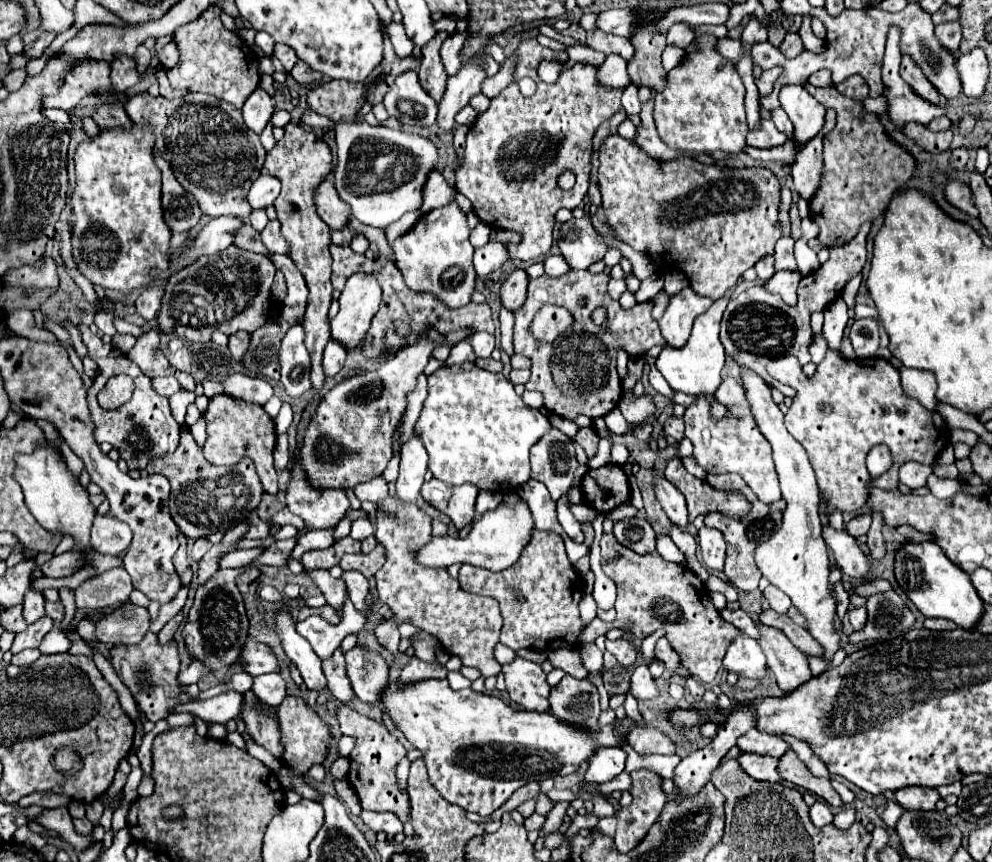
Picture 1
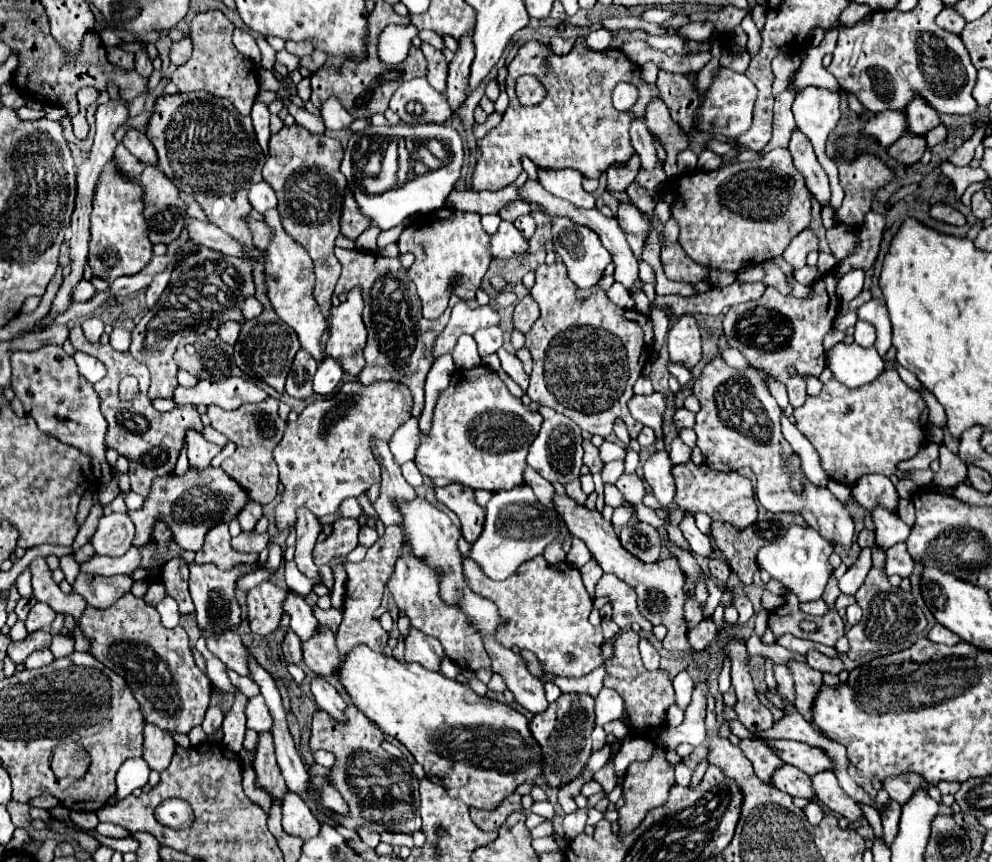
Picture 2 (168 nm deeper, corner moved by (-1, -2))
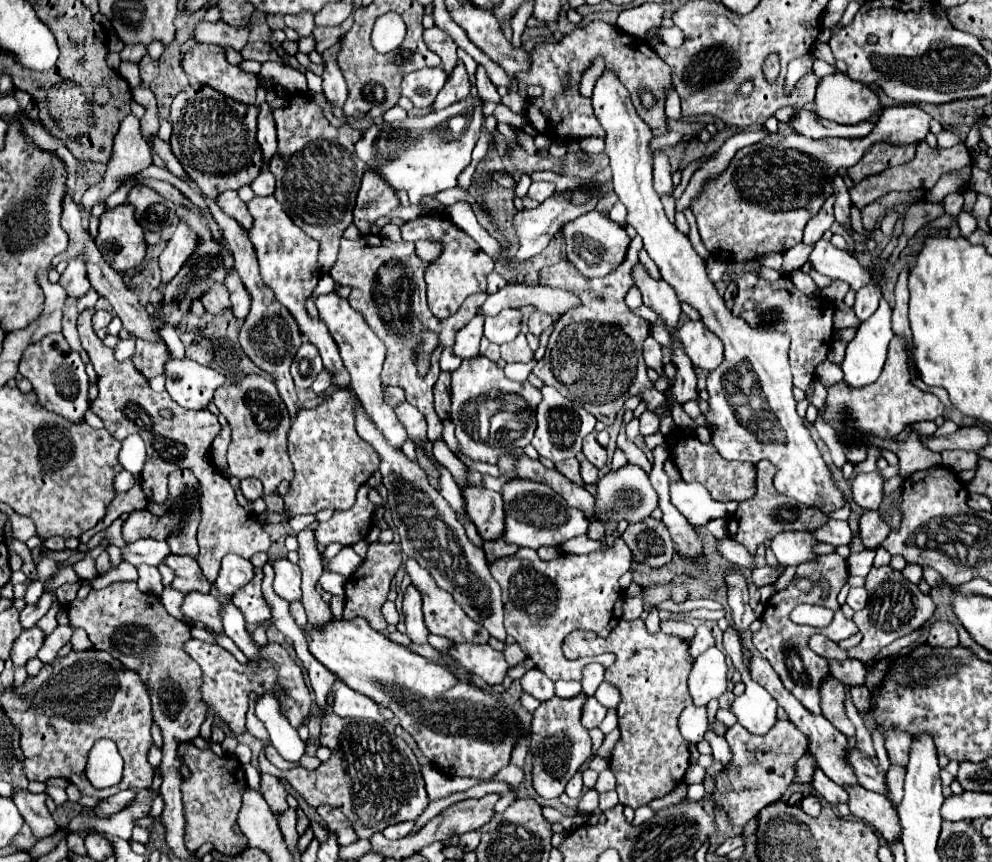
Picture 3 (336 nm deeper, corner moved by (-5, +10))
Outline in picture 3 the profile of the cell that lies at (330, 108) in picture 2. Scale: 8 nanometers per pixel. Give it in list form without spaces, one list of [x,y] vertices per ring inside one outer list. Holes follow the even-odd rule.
[[[335,44],[331,50],[323,52],[323,58],[327,60],[325,72],[323,72],[323,94],[335,106],[343,106],[347,100],[347,84],[337,66],[337,52],[339,52],[339,44]]]

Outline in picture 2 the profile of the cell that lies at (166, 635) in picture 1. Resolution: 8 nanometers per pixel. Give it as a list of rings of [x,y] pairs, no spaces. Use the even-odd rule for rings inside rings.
[[[175,556],[163,564],[163,584],[165,590],[171,598],[177,600],[179,612],[182,615],[190,614],[195,611],[195,606],[191,596],[189,596],[189,566],[181,556]]]

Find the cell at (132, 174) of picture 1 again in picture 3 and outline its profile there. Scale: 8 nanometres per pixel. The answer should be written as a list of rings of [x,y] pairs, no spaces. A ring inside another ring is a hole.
[[[129,204],[107,210],[101,216],[95,242],[103,258],[117,272],[131,270],[145,258],[147,244],[143,238],[143,228],[137,224],[135,208],[131,208]]]

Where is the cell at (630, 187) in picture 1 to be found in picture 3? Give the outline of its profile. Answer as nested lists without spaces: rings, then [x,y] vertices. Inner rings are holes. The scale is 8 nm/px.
[[[899,106],[897,110],[883,110],[881,120],[875,124],[871,134],[865,138],[807,138],[799,134],[791,136],[769,136],[757,144],[751,144],[747,148],[741,148],[735,158],[731,160],[729,168],[713,182],[707,184],[701,198],[697,198],[691,206],[691,212],[697,220],[697,228],[701,234],[701,240],[705,248],[727,262],[749,262],[757,260],[771,252],[787,252],[795,244],[803,240],[803,228],[805,224],[821,210],[827,196],[833,194],[833,176],[843,170],[855,166],[869,146],[877,142],[887,144],[917,144],[925,140],[929,132],[931,116],[917,106]]]

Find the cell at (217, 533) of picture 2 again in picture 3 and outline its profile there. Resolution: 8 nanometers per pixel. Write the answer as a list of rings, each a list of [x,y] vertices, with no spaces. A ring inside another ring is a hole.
[[[95,308],[83,310],[79,316],[79,324],[77,324],[81,344],[87,350],[87,354],[91,356],[91,362],[93,362],[95,372],[99,376],[99,396],[97,396],[97,400],[93,400],[91,410],[103,420],[105,430],[113,438],[123,440],[129,434],[139,434],[143,438],[143,442],[147,444],[147,462],[141,472],[141,488],[143,488],[147,500],[157,502],[157,504],[167,502],[167,496],[169,496],[167,476],[173,470],[187,468],[197,476],[197,480],[201,482],[201,490],[203,490],[201,536],[197,536],[201,552],[199,552],[197,564],[199,564],[203,576],[209,582],[215,582],[219,568],[221,568],[221,560],[225,554],[237,554],[237,556],[249,560],[255,552],[269,550],[269,544],[271,544],[269,534],[261,528],[259,522],[255,522],[255,518],[247,510],[243,510],[237,504],[235,492],[233,492],[229,480],[213,466],[213,462],[209,458],[211,442],[219,434],[221,424],[219,424],[217,416],[213,416],[209,410],[187,410],[187,408],[175,404],[167,392],[153,392],[147,378],[135,370],[131,360],[117,362],[113,356],[113,350],[103,346],[103,342],[95,334],[95,330],[91,326],[93,314],[95,314]],[[161,408],[171,408],[173,418],[165,420],[159,414]]]

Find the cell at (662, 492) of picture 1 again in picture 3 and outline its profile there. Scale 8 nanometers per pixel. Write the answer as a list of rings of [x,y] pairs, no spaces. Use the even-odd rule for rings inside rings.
[[[725,538],[725,540],[719,540],[717,548],[719,548],[719,554],[723,558],[727,558],[729,562],[733,562],[733,564],[737,564],[741,568],[749,568],[749,570],[755,568],[755,558],[739,542],[735,542],[731,538]]]

